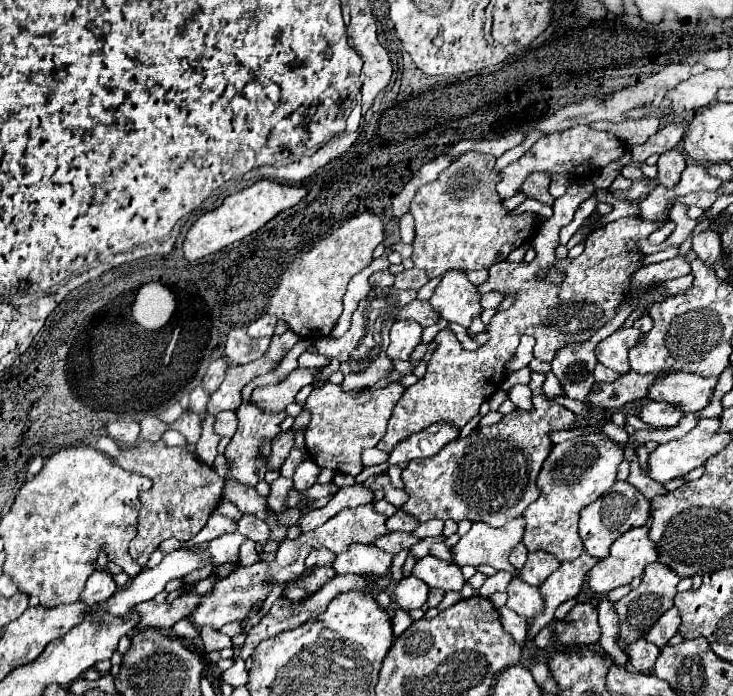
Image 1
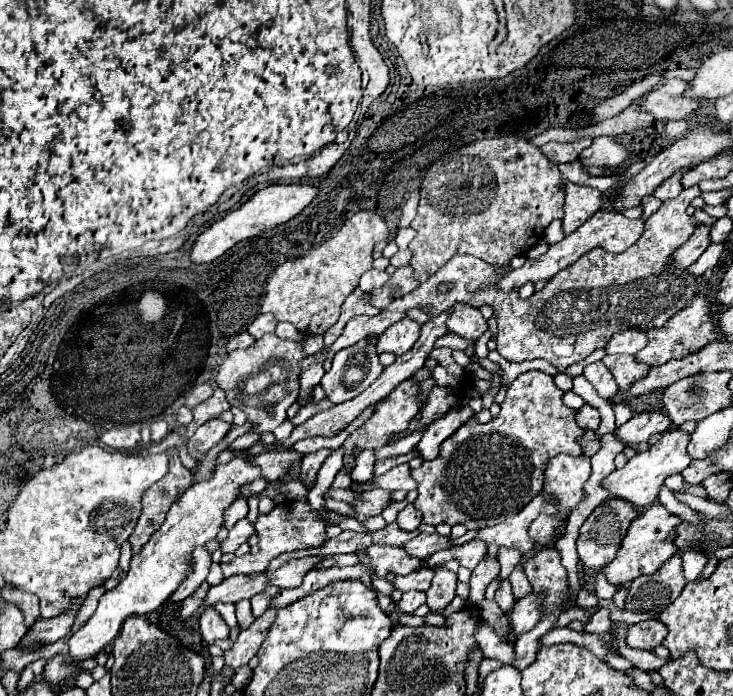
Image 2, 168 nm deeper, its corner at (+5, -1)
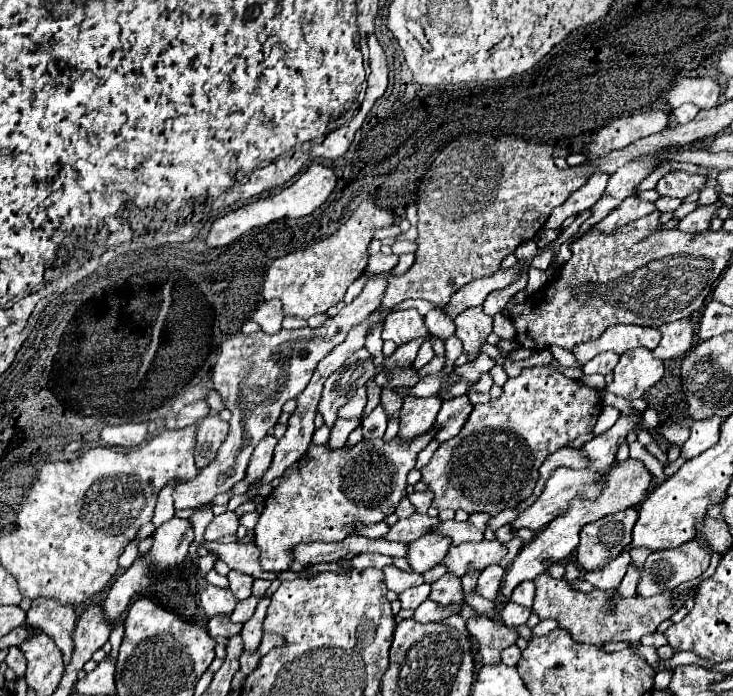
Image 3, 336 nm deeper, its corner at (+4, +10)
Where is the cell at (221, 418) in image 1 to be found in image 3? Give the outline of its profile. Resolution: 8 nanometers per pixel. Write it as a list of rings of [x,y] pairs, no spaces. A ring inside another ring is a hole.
[[[207,415],[199,429],[197,429],[197,445],[195,445],[195,465],[197,469],[203,469],[205,465],[209,465],[215,455],[217,449],[221,447],[221,443],[225,441],[229,431],[229,423],[221,421],[219,415]]]

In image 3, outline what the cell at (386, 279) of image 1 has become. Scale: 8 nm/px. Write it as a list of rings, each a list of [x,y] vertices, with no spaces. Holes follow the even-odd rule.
[[[377,253],[377,255],[371,255],[369,257],[369,265],[367,265],[367,271],[369,273],[387,273],[391,271],[395,265],[397,265],[399,257],[397,255],[383,255],[383,253]]]

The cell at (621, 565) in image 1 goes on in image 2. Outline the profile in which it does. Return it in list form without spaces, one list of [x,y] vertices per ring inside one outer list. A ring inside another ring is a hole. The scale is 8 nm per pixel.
[[[654,502],[646,512],[642,512],[636,520],[632,520],[616,558],[602,568],[606,580],[614,586],[624,586],[632,580],[636,580],[642,574],[656,572],[672,554],[676,554],[676,548],[672,544],[674,540],[674,528],[680,524],[680,518],[670,514],[662,504]]]

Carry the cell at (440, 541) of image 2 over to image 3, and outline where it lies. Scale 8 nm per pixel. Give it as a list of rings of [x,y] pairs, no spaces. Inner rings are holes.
[[[445,521],[441,525],[435,527],[435,533],[447,535],[453,539],[453,545],[461,545],[461,543],[473,543],[473,541],[483,541],[483,531],[475,529],[469,521],[459,523],[459,521]]]

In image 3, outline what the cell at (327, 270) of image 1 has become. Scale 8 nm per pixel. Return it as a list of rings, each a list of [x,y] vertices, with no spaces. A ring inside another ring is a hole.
[[[365,201],[357,207],[357,211],[349,217],[347,223],[339,227],[331,237],[313,243],[301,251],[289,253],[281,259],[275,259],[265,275],[263,297],[279,299],[283,303],[283,313],[309,319],[311,315],[325,313],[335,303],[343,301],[347,287],[365,271],[367,265],[367,247],[373,239],[375,229],[391,227],[393,215],[387,209],[377,207],[371,201]]]

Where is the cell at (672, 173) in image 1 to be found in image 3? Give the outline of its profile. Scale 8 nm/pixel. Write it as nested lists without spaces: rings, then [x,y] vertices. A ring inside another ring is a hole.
[[[673,171],[669,175],[665,175],[655,191],[663,197],[677,197],[677,199],[685,199],[687,195],[701,191],[705,187],[705,177],[701,175],[691,175],[687,171]]]

